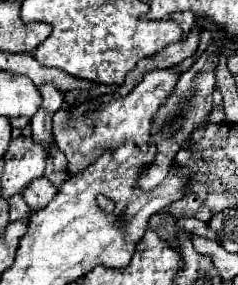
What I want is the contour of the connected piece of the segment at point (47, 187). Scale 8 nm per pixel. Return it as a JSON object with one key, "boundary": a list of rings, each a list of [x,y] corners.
{"boundary":[[[38,178],[36,182],[32,182],[26,190],[24,190],[24,200],[30,206],[32,212],[36,212],[38,208],[44,208],[54,196],[56,196],[56,188],[46,180],[46,178]]]}

